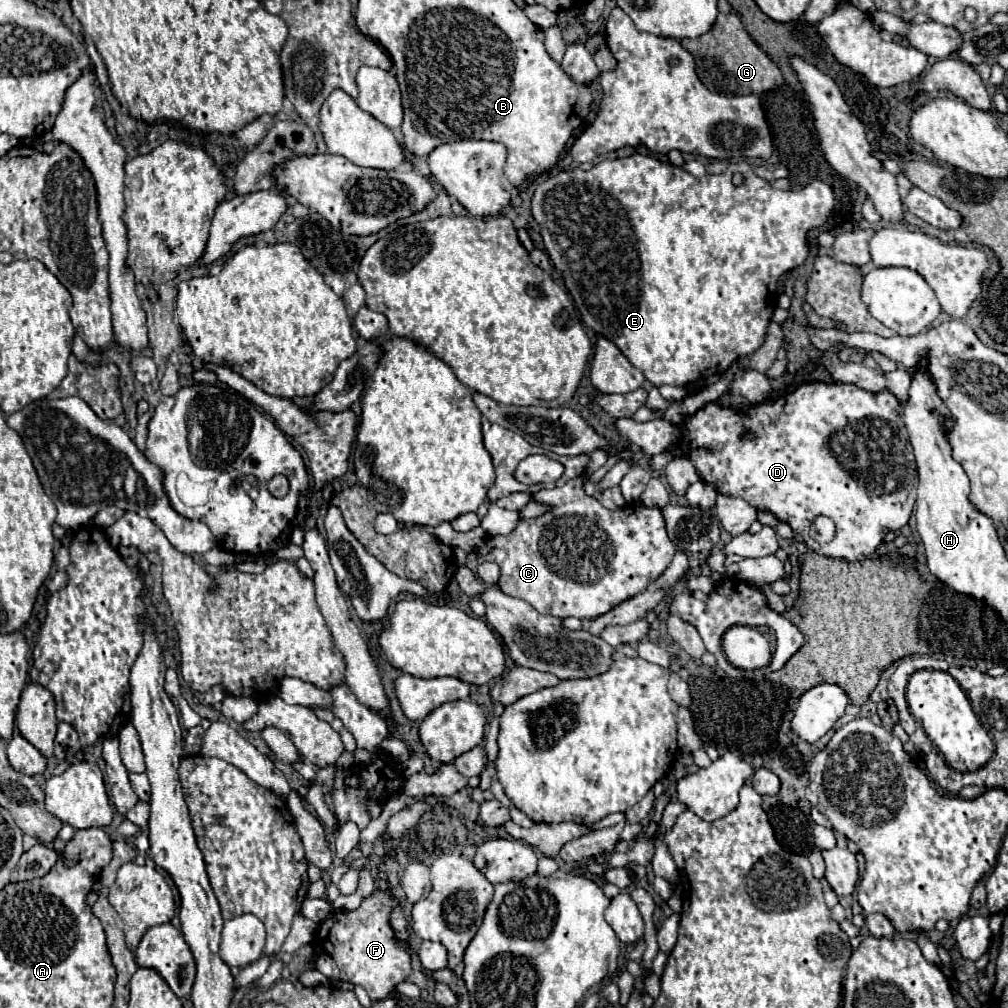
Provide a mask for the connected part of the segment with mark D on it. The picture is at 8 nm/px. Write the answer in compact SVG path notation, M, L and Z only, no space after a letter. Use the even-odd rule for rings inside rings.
M807 381L807 383L799 383L795 391L791 393L783 393L777 397L767 397L761 403L751 405L745 411L733 409L733 407L723 407L719 403L707 403L701 409L697 409L697 413L693 413L691 417L687 417L683 423L679 423L679 441L671 443L667 447L667 451L673 457L687 457L695 467L699 477L713 485L717 493L721 495L731 495L731 497L741 497L747 503L751 503L755 509L759 511L771 511L779 521L789 523L793 531L801 533L805 537L805 543L819 555L825 557L837 557L837 559L845 559L845 561L861 561L869 555L873 555L873 551L883 543L883 531L901 531L903 525L907 525L911 511L913 511L913 503L915 503L915 489L917 489L917 467L915 467L915 457L913 457L913 447L909 447L909 435L905 429L905 423L901 419L899 413L899 401L891 391L865 391L853 383L823 383L823 381ZM825 515L829 519L833 519L837 531L835 531L835 539L819 545L817 541L811 539L809 535L809 525L815 517Z

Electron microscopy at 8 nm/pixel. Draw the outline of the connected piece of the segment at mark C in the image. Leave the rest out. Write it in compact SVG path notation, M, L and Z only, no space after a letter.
M581 477L571 479L563 487L541 489L533 497L553 509L535 519L521 519L517 529L509 535L487 537L485 545L477 549L477 557L479 563L493 561L499 565L503 573L503 585L499 585L499 589L503 593L531 603L543 615L559 619L595 619L617 607L617 603L645 591L645 587L649 587L649 583L667 569L675 555L675 545L667 537L665 521L657 507L629 503L623 511L609 511L597 499L587 497Z

